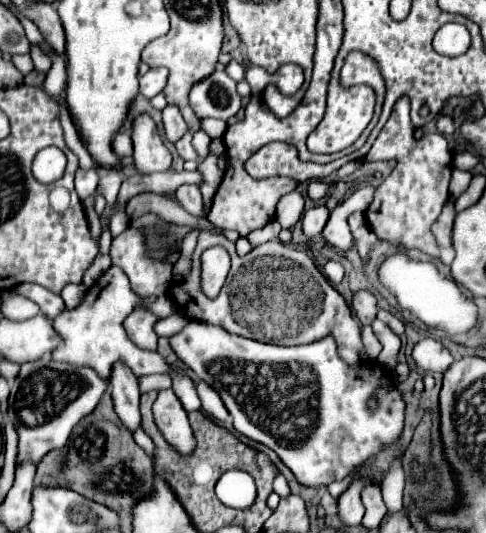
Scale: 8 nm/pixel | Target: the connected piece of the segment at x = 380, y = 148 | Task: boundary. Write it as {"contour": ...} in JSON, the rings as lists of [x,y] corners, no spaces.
{"contour":[[[408,98],[398,100],[394,104],[392,116],[382,128],[380,136],[372,144],[370,152],[366,154],[368,162],[376,160],[397,160],[392,176],[386,178],[374,192],[374,198],[366,210],[366,220],[370,230],[380,238],[396,248],[404,250],[420,250],[432,258],[438,258],[438,242],[432,234],[432,224],[440,216],[446,200],[448,200],[448,182],[452,178],[452,160],[454,152],[450,150],[448,142],[442,134],[426,134],[424,138],[414,138],[415,129],[410,122],[410,102]]]}

